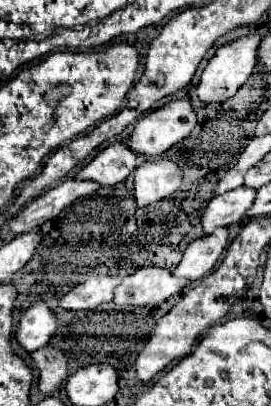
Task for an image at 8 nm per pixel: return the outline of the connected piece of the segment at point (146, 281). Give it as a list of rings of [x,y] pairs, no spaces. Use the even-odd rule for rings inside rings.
[[[140,267],[134,275],[128,275],[122,279],[122,283],[116,287],[114,291],[114,303],[126,309],[142,309],[142,307],[154,307],[166,299],[170,299],[172,295],[180,293],[184,289],[186,281],[180,277],[174,277],[168,269],[162,267]]]

